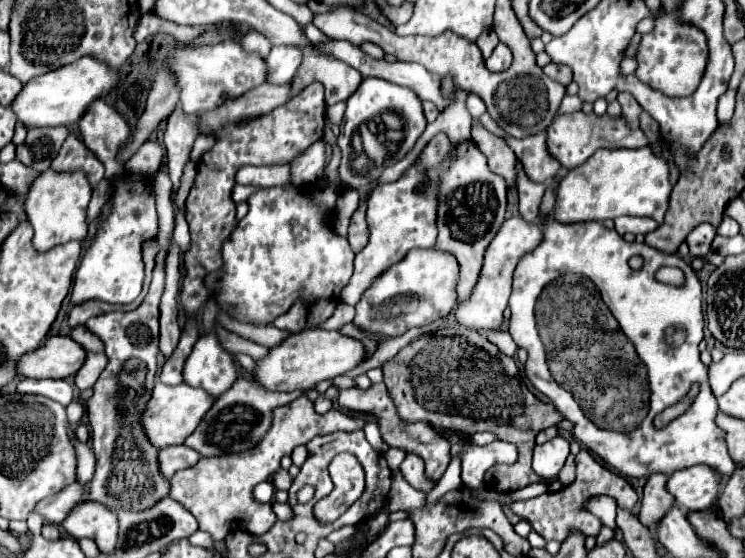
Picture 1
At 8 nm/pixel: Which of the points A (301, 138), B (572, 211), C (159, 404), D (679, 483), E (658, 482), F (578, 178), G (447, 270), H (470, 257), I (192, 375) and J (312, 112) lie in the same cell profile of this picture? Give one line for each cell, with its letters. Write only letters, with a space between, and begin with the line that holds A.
A J
B F
C
D
E
G
H
I

